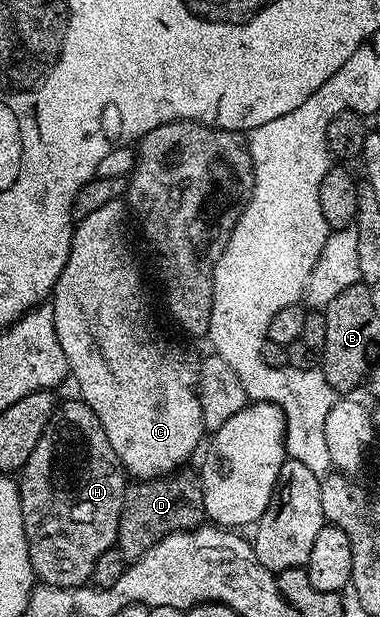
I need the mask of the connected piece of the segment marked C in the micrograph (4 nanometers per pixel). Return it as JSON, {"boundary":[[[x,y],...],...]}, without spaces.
{"boundary":[[[113,199],[96,213],[77,220],[68,261],[52,292],[52,306],[56,337],[64,357],[68,357],[70,375],[78,382],[77,394],[100,417],[100,425],[104,425],[104,433],[108,433],[108,441],[112,441],[112,449],[116,449],[127,476],[141,481],[160,479],[185,468],[194,450],[203,446],[207,430],[198,396],[199,364],[184,348],[169,343],[154,328],[142,292],[142,275],[126,240],[126,215],[128,219],[127,204]]]}

